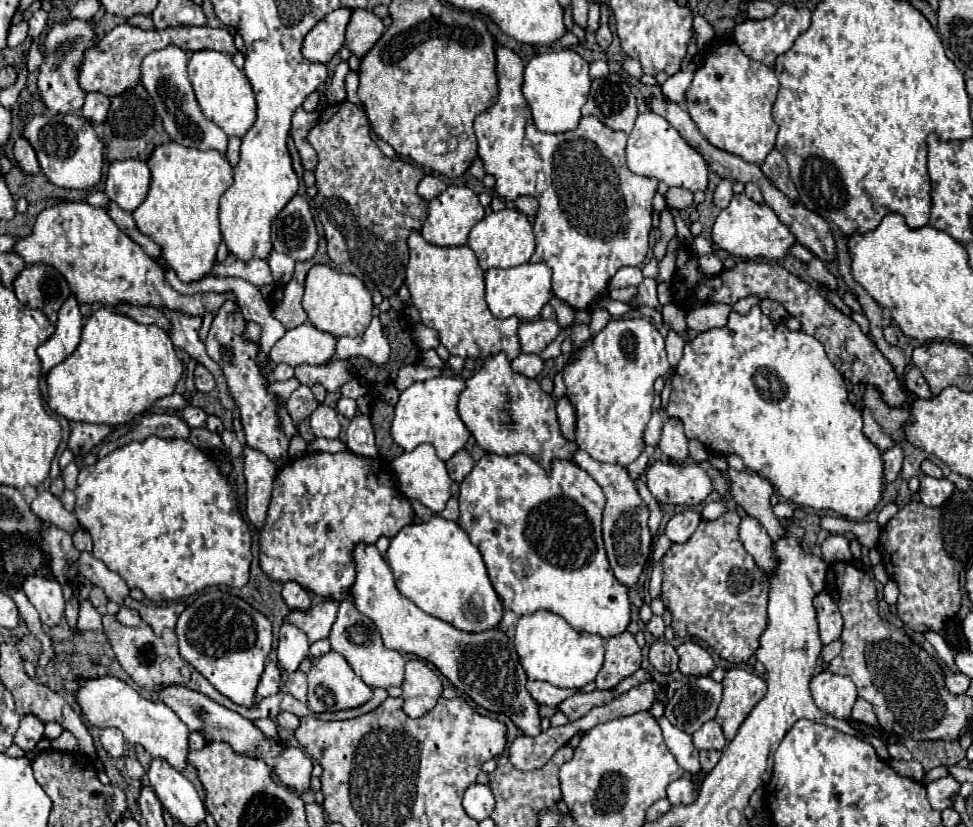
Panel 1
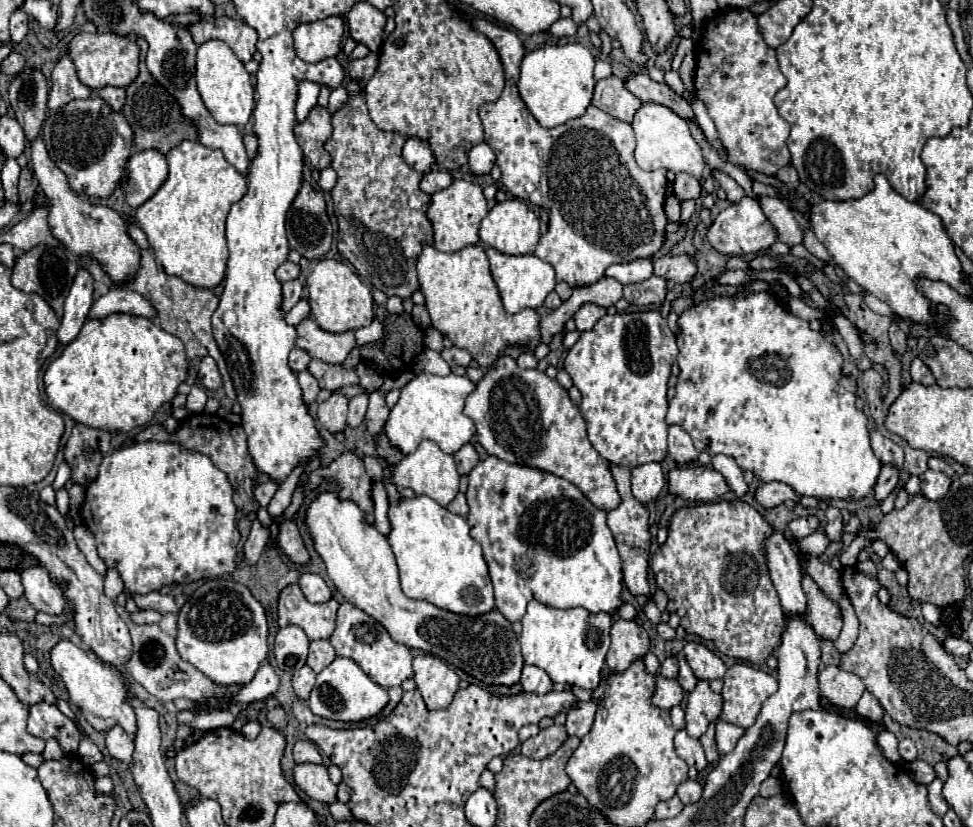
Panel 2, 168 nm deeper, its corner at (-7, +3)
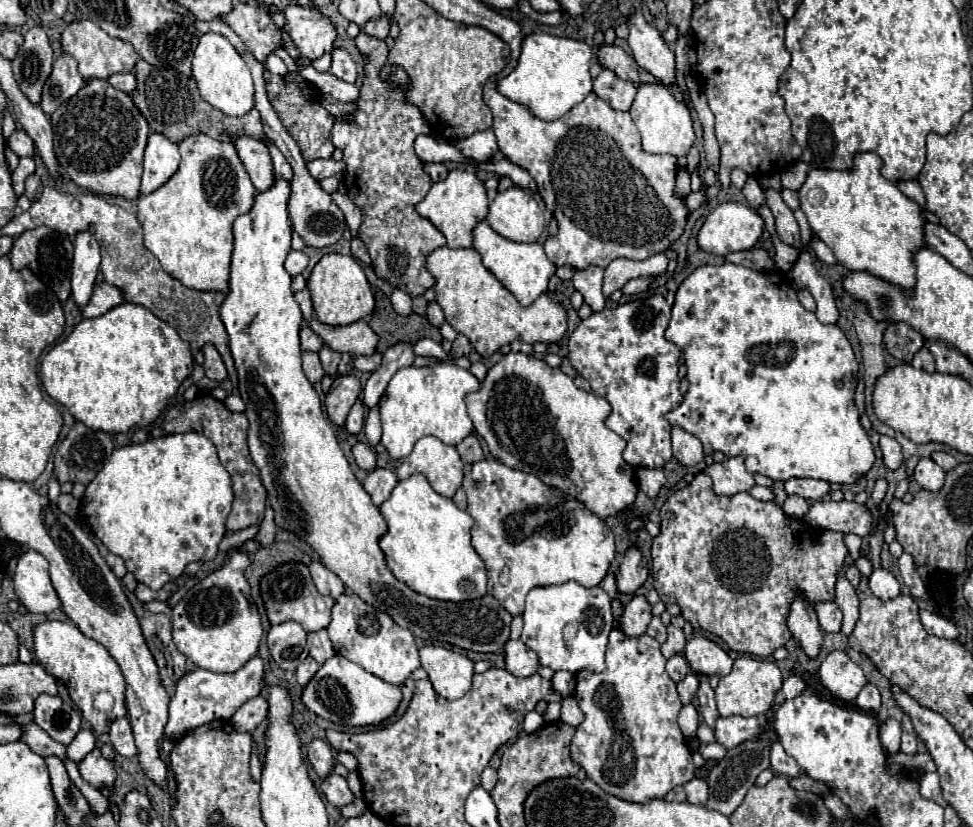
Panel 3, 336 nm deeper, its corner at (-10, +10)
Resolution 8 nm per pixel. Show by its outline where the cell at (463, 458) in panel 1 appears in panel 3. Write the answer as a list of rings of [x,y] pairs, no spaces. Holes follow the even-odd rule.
[[[469,435],[467,439],[463,439],[459,445],[457,445],[457,451],[463,459],[463,463],[477,463],[483,459],[483,451],[481,451],[481,443],[475,435]]]

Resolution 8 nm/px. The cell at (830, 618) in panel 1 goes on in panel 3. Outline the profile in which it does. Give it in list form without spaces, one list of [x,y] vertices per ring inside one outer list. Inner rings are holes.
[[[833,601],[817,603],[815,611],[817,611],[819,625],[821,625],[823,631],[827,631],[827,633],[839,633],[841,631],[841,619],[843,619],[843,615],[841,615],[839,607]]]

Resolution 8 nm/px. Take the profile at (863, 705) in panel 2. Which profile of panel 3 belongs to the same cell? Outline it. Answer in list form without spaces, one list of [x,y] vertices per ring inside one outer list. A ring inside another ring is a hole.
[[[867,683],[867,685],[861,689],[861,693],[857,695],[855,703],[857,703],[857,707],[861,707],[861,709],[865,709],[865,711],[877,711],[879,705],[881,705],[881,695],[879,695],[879,691],[877,691],[875,685]]]

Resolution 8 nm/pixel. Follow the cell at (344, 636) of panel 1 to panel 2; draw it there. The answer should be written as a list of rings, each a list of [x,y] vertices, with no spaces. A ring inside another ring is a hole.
[[[350,602],[340,604],[336,630],[330,636],[330,642],[336,650],[336,656],[352,658],[376,684],[380,684],[386,690],[392,686],[400,686],[404,680],[414,676],[410,648],[394,642],[380,622],[376,622],[372,616],[368,616],[364,610],[356,608]]]

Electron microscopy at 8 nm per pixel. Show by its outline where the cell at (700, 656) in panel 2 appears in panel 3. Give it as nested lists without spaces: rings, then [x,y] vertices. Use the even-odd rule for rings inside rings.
[[[693,637],[687,641],[683,655],[691,671],[705,677],[729,675],[733,667],[733,659],[727,655],[727,651],[723,651],[715,641],[707,637]]]

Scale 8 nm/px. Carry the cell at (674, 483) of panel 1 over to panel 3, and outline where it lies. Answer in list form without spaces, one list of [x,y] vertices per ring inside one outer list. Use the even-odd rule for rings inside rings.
[[[741,457],[713,463],[711,467],[705,467],[705,473],[713,479],[717,495],[735,495],[741,491],[749,491],[755,485],[753,475],[747,473],[745,461]]]

